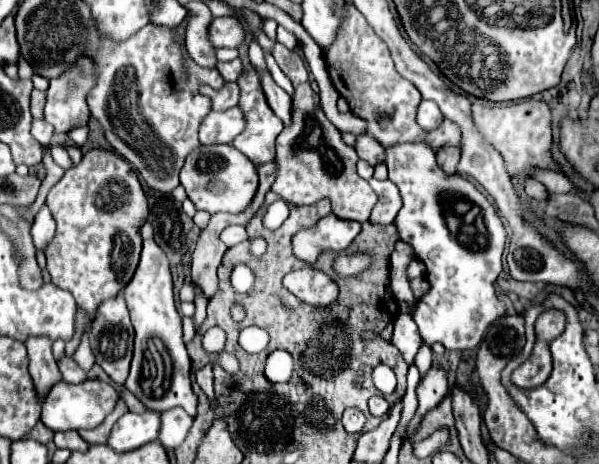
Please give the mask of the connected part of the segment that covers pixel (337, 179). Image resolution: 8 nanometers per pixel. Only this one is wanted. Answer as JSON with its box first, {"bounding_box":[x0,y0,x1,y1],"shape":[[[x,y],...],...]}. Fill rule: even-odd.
{"bounding_box":[271,43,375,221],"shape":[[[279,43],[273,49],[273,57],[295,87],[295,115],[293,125],[285,127],[283,133],[277,137],[277,179],[271,189],[293,205],[311,205],[321,199],[329,199],[337,217],[367,221],[371,209],[375,207],[375,193],[371,185],[357,175],[355,165],[359,157],[355,149],[343,143],[339,129],[325,117],[319,95],[315,95],[309,85],[305,61],[295,51],[289,51]]]}

